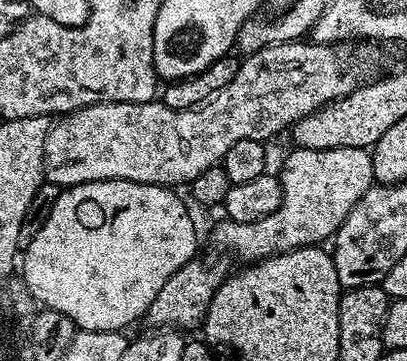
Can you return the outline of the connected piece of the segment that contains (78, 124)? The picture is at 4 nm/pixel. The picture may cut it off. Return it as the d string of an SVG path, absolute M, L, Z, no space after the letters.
M310 41L278 43L277 45L269 45L257 53L246 56L240 62L237 77L233 77L233 81L229 81L229 85L225 85L225 89L221 89L221 93L214 95L208 103L203 104L201 107L195 107L191 111L174 111L161 101L152 101L149 103L98 103L97 105L83 107L79 111L70 111L68 115L60 115L52 122L51 132L46 135L45 153L43 154L43 174L46 182L56 183L60 189L76 187L82 183L92 183L93 181L105 181L106 179L128 179L138 183L156 183L162 187L169 188L174 188L176 186L175 183L190 185L198 175L205 173L205 169L220 166L225 153L229 153L229 149L232 145L237 145L237 141L245 141L246 139L268 141L267 139L273 138L278 131L284 130L283 132L286 132L297 120L304 119L309 113L319 110L325 104L332 103L335 99L345 97L349 93L356 91L357 88L370 84L384 70L384 68L382 69L383 51L379 47L382 46L376 45L371 41L363 41L355 46L352 46L347 41L330 45Z

